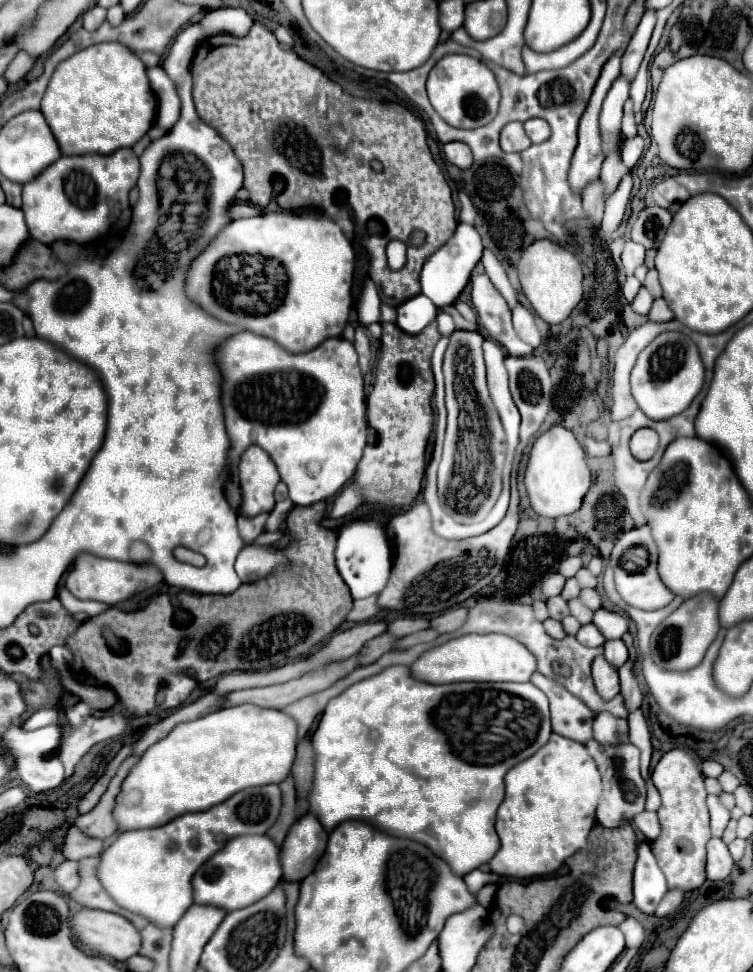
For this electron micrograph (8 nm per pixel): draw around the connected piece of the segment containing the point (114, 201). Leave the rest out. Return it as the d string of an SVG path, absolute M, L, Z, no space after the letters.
M118 149L112 155L60 157L46 167L34 181L22 187L22 213L30 231L40 243L74 241L90 243L108 233L124 209L128 193L140 175L140 161L132 149Z

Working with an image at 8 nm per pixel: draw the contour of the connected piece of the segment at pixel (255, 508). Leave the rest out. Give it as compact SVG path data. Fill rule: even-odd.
M252 445L244 451L240 465L240 487L242 487L242 517L256 517L260 513L270 513L274 509L274 489L280 481L278 469L270 455Z

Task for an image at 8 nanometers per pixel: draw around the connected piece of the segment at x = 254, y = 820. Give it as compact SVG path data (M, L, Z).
M260 785L242 789L224 803L202 811L176 817L172 823L156 829L120 833L118 839L102 851L96 877L106 893L126 911L148 919L156 927L174 927L192 905L192 873L220 851L226 841L240 835L264 835L278 819L282 801L278 785Z

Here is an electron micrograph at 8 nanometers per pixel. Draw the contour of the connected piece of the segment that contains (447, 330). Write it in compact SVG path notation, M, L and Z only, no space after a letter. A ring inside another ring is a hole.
M438 313L436 325L438 325L440 335L450 335L450 333L456 329L456 327L454 327L454 321L452 321L452 317L450 317L448 313Z

